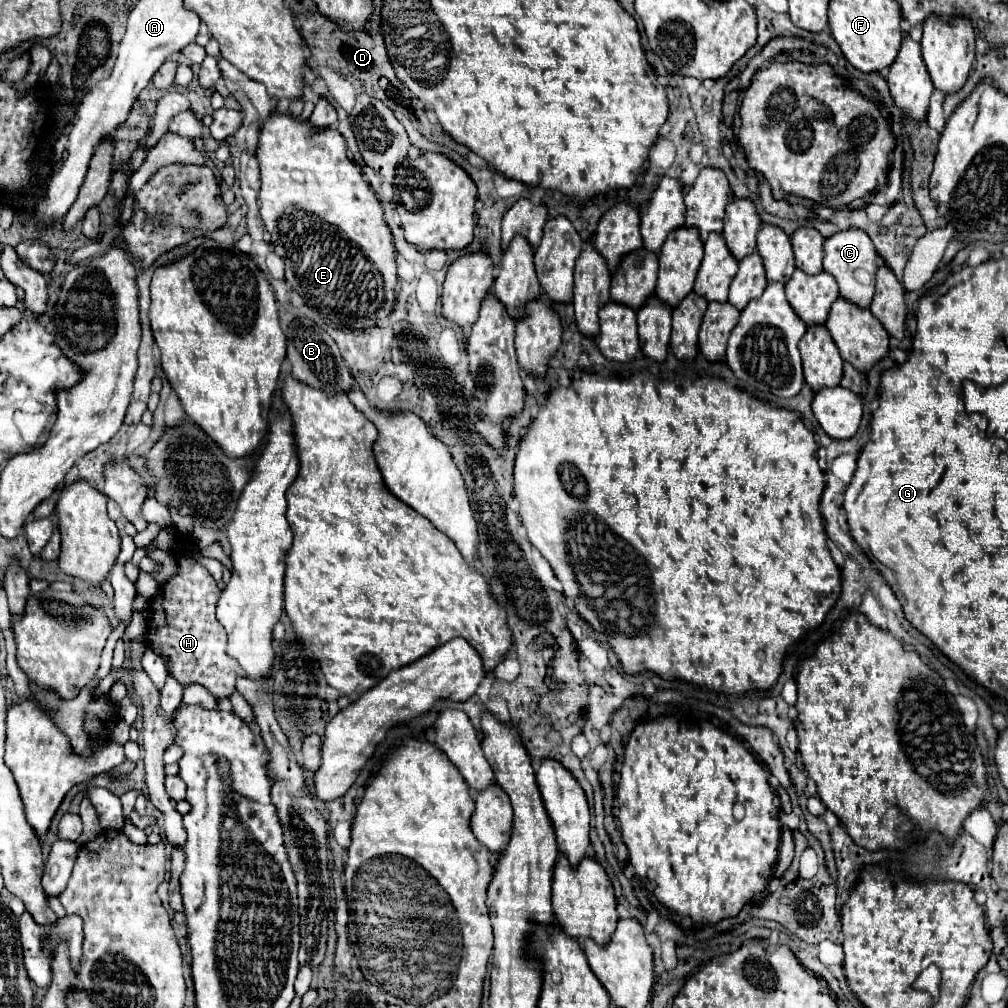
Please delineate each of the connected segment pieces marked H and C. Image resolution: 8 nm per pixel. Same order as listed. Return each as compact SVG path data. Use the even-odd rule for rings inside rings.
M174 546L174 554L178 556L178 572L148 602L150 618L144 642L166 662L170 676L182 686L200 684L218 700L230 698L236 692L236 678L246 678L246 672L226 654L226 630L214 614L222 592L212 574L190 556L188 548Z
M848 228L844 232L838 232L824 242L824 270L832 274L838 282L840 296L858 308L868 308L870 300L874 296L874 274L878 270L880 258L878 252L870 240L870 236L860 228ZM866 274L866 278L862 276Z

